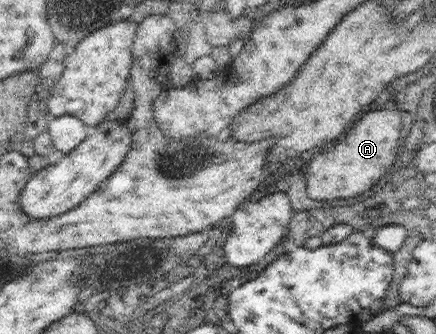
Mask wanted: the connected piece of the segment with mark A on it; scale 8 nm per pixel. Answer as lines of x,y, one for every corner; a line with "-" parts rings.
374,110
364,114
360,122
332,150
316,154
310,162
306,184
308,196
314,200
352,198
376,184
396,160
396,146
402,132
402,120
396,110

